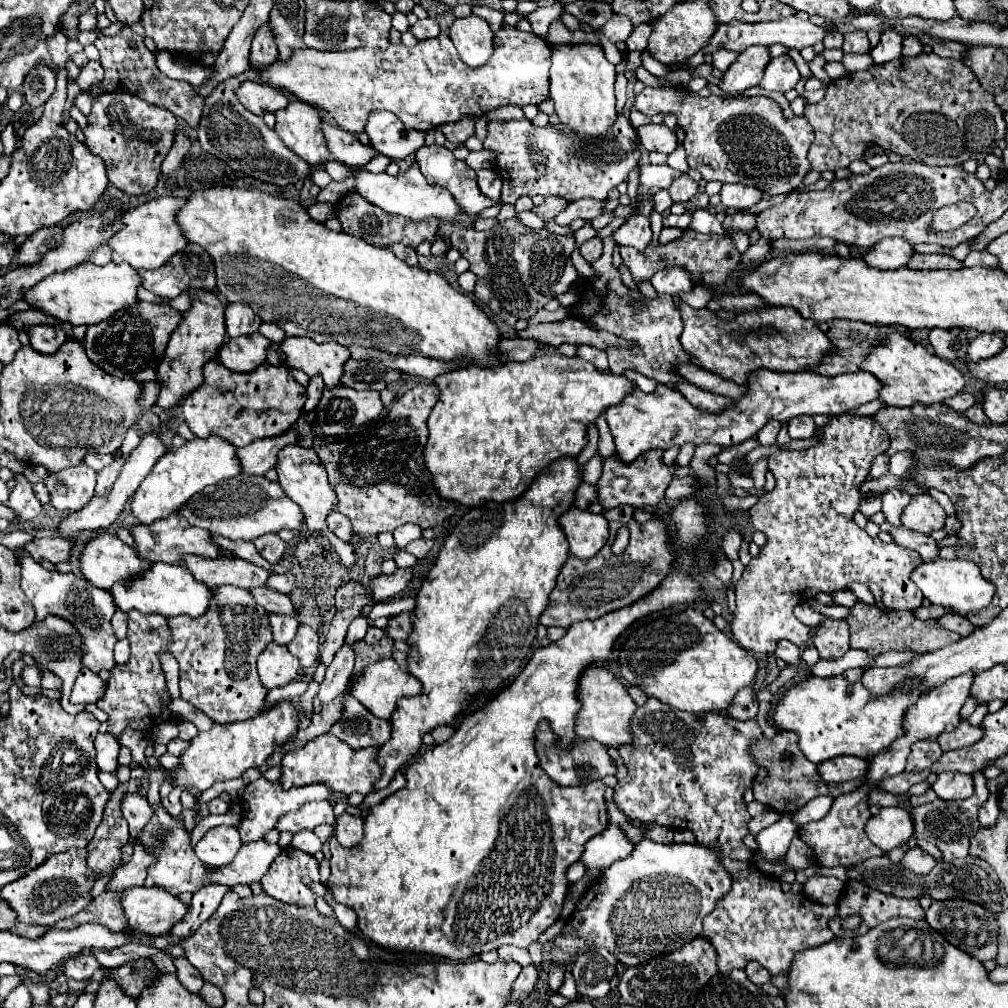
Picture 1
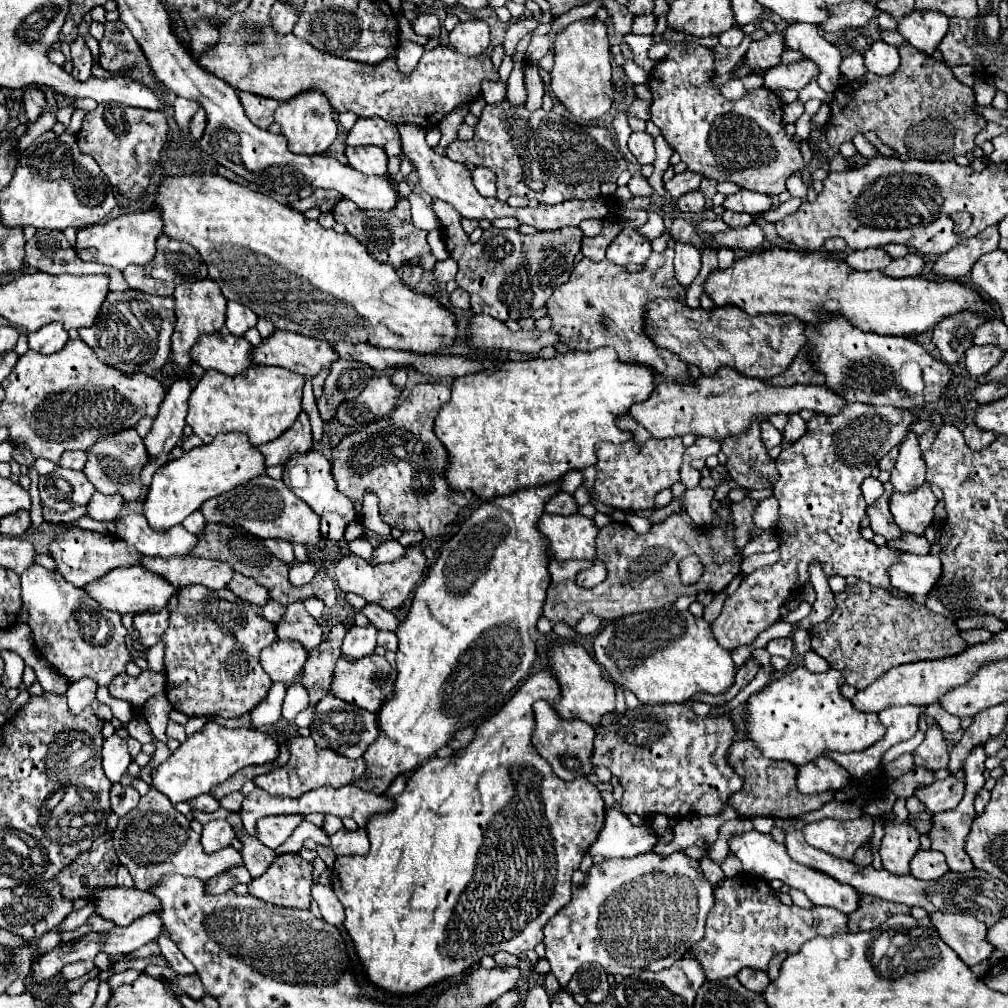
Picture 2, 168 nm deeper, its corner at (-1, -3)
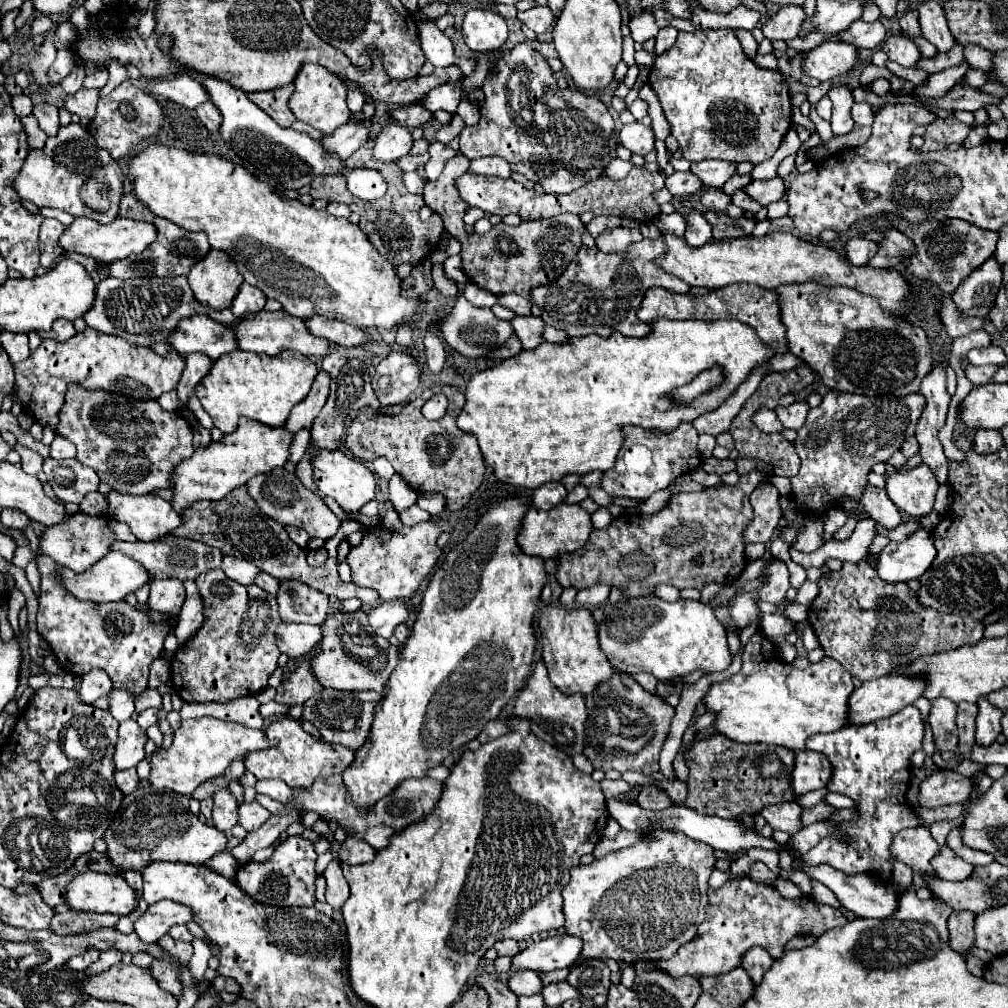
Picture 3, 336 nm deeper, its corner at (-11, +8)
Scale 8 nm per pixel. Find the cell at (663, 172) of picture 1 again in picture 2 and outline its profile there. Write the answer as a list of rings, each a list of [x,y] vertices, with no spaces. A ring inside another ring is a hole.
[[[685,170],[683,174],[675,174],[669,182],[665,182],[665,188],[667,188],[667,192],[673,196],[673,200],[677,200],[677,198],[683,196],[685,192],[697,190],[697,188],[699,188],[699,182],[701,182],[701,176],[699,176],[699,174]]]

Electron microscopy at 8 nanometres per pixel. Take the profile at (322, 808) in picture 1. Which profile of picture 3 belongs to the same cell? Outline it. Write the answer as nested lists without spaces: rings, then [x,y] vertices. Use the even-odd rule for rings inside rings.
[[[241,803],[239,805],[239,825],[245,829],[245,831],[255,831],[259,829],[265,821],[269,819],[269,813],[265,807],[261,807],[259,803],[251,803],[251,805],[245,805]]]

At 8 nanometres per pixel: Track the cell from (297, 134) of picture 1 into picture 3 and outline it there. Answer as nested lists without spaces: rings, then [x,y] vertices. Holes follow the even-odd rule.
[[[305,63],[299,69],[293,85],[295,85],[295,93],[289,99],[289,107],[299,121],[305,121],[305,123],[313,125],[315,129],[321,129],[325,135],[333,133],[339,125],[345,125],[349,121],[351,111],[345,101],[347,99],[347,85],[345,85],[345,81],[341,81],[341,77],[337,77],[329,69],[325,69],[321,65]]]

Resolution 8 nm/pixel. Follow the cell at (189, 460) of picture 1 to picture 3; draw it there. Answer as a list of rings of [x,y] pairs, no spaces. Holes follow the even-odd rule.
[[[241,419],[235,433],[225,435],[221,441],[213,441],[207,449],[197,449],[193,457],[185,459],[181,467],[177,465],[177,477],[175,477],[175,497],[173,497],[173,509],[183,511],[193,501],[209,499],[219,501],[235,487],[245,485],[251,477],[259,473],[269,473],[275,467],[285,467],[289,461],[289,445],[293,441],[293,433],[285,427],[269,427],[253,419]]]

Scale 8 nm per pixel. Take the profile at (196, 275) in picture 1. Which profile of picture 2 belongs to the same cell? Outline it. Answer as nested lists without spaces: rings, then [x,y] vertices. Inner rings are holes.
[[[161,236],[157,240],[157,246],[159,246],[159,252],[149,266],[143,266],[143,268],[129,266],[127,270],[123,270],[123,276],[125,276],[127,284],[131,284],[131,288],[147,292],[147,294],[157,294],[157,296],[173,296],[171,292],[175,290],[175,286],[187,284],[187,282],[199,282],[209,276],[203,258],[199,256],[199,252],[195,248],[191,248],[191,244],[173,240],[169,236]]]

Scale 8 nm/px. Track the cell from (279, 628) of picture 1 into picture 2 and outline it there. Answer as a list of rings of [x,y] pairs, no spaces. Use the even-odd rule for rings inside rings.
[[[271,600],[271,604],[267,604],[267,608],[261,608],[263,610],[263,616],[271,622],[271,624],[279,624],[281,622],[281,618],[283,618],[283,614],[285,614],[285,606],[283,604],[279,604],[279,602],[275,602],[275,600]]]

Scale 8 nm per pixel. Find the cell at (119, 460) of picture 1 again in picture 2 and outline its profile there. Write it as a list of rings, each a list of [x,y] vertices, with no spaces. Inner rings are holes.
[[[125,430],[111,438],[101,438],[87,452],[87,456],[89,456],[89,460],[87,460],[83,472],[89,476],[89,480],[101,494],[121,494],[125,498],[125,502],[137,500],[141,496],[139,472],[141,472],[143,464],[147,462],[147,456],[145,456],[143,440],[137,436],[135,430]]]

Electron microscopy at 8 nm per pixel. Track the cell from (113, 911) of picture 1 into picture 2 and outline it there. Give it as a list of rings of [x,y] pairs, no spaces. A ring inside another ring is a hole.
[[[91,914],[89,916],[89,920],[81,926],[81,928],[77,928],[77,930],[73,930],[73,932],[65,932],[63,934],[63,942],[69,942],[69,940],[73,940],[73,938],[79,938],[79,936],[83,936],[83,934],[87,934],[87,932],[107,932],[107,930],[111,930],[115,924],[111,924],[111,920],[105,920],[103,916],[99,916],[99,914]]]

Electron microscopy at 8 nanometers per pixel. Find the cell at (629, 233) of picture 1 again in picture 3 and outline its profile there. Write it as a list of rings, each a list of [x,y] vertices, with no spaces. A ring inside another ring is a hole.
[[[617,227],[617,229],[607,229],[605,233],[601,233],[595,239],[595,245],[603,251],[603,253],[617,253],[617,251],[625,251],[627,245],[631,245],[631,229],[627,227]]]

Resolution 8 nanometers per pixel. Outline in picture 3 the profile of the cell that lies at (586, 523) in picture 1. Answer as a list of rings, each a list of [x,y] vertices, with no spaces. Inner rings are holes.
[[[559,503],[557,507],[543,511],[531,507],[521,523],[521,529],[517,533],[517,545],[521,547],[523,553],[531,557],[541,557],[541,559],[555,559],[563,553],[573,553],[575,549],[581,549],[585,541],[589,539],[589,533],[593,531],[591,525],[591,515],[579,507],[579,505],[569,505],[569,503]]]

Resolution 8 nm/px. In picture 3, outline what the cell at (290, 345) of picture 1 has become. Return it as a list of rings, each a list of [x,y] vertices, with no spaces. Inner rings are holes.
[[[285,311],[247,313],[235,325],[229,325],[229,329],[235,333],[239,349],[253,351],[253,353],[265,353],[269,357],[279,355],[281,351],[287,351],[287,349],[299,351],[307,357],[323,357],[323,355],[327,355],[327,349],[329,349],[329,341],[313,337],[309,331],[305,331],[305,325],[299,317],[291,317]]]

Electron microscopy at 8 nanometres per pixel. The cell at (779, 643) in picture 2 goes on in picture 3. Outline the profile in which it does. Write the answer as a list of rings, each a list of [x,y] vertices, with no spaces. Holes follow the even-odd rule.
[[[769,613],[769,615],[763,615],[761,617],[761,631],[773,643],[781,643],[785,639],[785,635],[789,631],[793,631],[793,629],[795,629],[795,625],[785,615]]]

